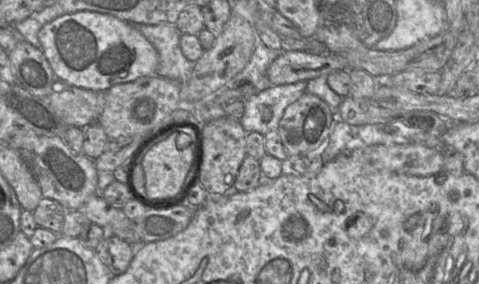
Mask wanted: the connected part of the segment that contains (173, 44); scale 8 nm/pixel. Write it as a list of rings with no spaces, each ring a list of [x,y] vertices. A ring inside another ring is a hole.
[[[130,23],[156,49],[159,58],[156,75],[186,84],[191,76],[193,64],[180,48],[181,32],[176,24],[148,25]]]

